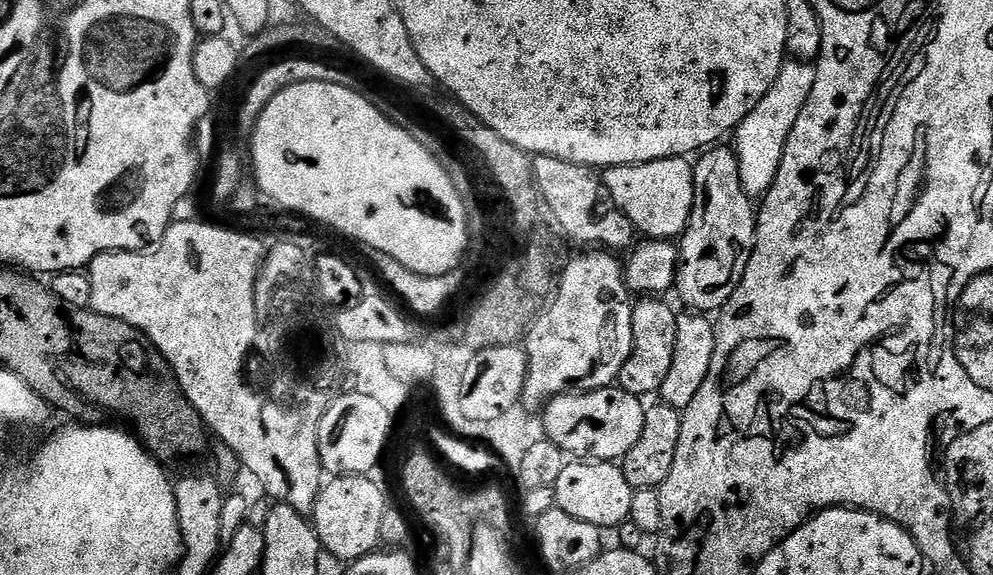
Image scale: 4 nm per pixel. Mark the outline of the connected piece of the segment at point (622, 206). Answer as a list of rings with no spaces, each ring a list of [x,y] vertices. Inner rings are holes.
[[[672,156],[668,160],[655,160],[645,164],[623,164],[617,168],[609,168],[603,173],[602,183],[610,197],[611,203],[620,209],[636,228],[641,237],[653,240],[672,240],[684,235],[684,227],[688,225],[690,210],[694,202],[693,165],[687,159]]]

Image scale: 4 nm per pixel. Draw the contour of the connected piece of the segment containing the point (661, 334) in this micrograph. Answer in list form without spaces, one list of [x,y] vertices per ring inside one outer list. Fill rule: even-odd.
[[[640,298],[632,309],[632,357],[620,371],[619,387],[641,398],[659,393],[666,374],[670,374],[670,362],[674,362],[674,338],[676,337],[677,309],[674,310],[660,298]]]

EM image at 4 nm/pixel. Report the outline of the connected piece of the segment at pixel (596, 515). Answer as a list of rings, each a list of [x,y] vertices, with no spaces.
[[[570,462],[562,470],[556,491],[556,505],[570,518],[590,522],[596,528],[619,529],[632,515],[633,488],[626,482],[623,467],[612,462]]]

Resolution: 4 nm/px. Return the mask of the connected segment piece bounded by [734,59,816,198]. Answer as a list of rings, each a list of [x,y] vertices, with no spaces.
[[[789,59],[782,66],[778,78],[774,78],[774,86],[770,86],[762,102],[758,102],[758,106],[754,106],[754,110],[750,110],[750,114],[746,114],[743,122],[736,127],[734,151],[738,158],[742,190],[747,196],[760,198],[772,189],[788,135],[790,130],[794,130],[794,122],[798,122],[798,114],[802,114],[802,106],[806,106],[806,98],[810,98],[810,90],[814,90],[815,77],[815,63]]]

